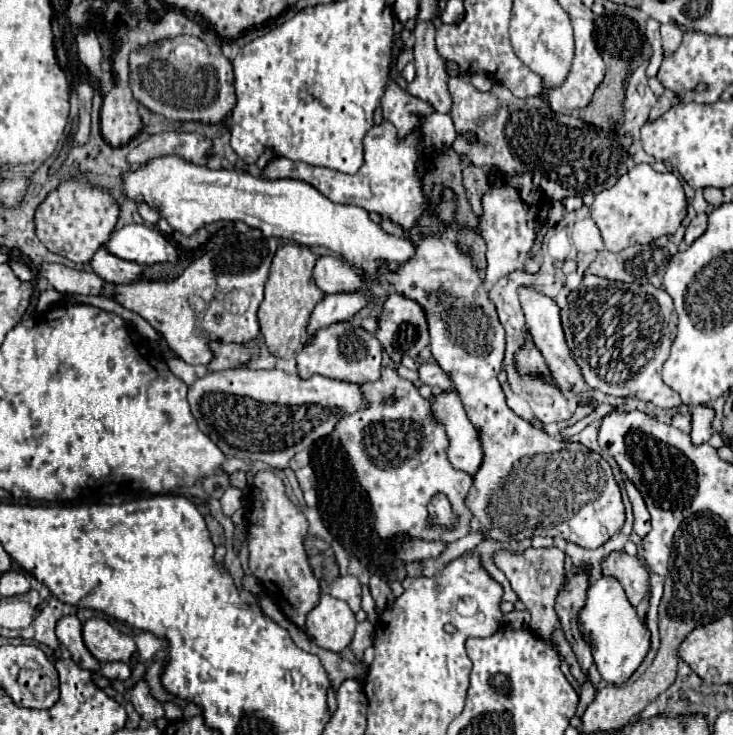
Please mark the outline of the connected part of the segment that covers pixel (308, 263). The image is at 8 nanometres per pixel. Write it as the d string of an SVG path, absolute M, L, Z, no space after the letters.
M295 242L283 244L271 264L269 280L265 282L265 298L259 306L259 326L267 350L277 358L293 358L305 340L305 328L311 310L325 298L325 294L315 286L313 268L319 254L307 246Z

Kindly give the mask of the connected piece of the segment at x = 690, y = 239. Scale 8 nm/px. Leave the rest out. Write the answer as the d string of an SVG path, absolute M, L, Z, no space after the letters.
M707 212L697 214L697 216L693 218L693 222L687 226L687 232L685 232L685 244L693 244L699 236L703 236L705 230L707 230L707 222L709 222Z

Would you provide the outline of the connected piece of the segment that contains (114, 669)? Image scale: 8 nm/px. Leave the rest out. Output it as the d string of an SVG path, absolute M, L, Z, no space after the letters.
M107 662L103 668L101 668L101 674L105 678L111 678L111 680L127 680L131 676L131 670L125 662Z

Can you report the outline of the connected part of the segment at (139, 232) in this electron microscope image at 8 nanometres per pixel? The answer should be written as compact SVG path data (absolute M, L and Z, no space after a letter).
M129 224L115 230L105 248L117 258L143 266L177 260L177 248L163 234L145 224Z

